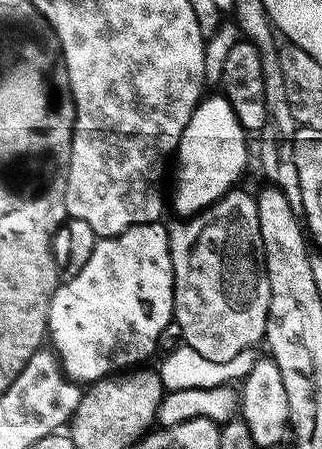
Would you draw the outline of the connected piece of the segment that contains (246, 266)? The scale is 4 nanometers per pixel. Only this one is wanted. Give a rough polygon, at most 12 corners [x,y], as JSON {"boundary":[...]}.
{"boundary":[[256,195],[170,223],[173,322],[210,362],[258,347]]}

